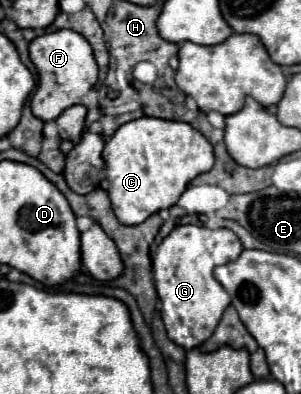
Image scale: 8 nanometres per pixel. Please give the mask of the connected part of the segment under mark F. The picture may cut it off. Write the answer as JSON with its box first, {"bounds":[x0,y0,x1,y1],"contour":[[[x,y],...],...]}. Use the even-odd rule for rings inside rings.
{"bounds":[30,28,98,122],"contour":[[[64,28],[36,36],[30,42],[30,60],[38,70],[38,90],[32,96],[32,112],[44,122],[58,118],[74,104],[82,104],[82,96],[92,90],[98,80],[98,64],[94,60],[92,46],[74,30]]]}

